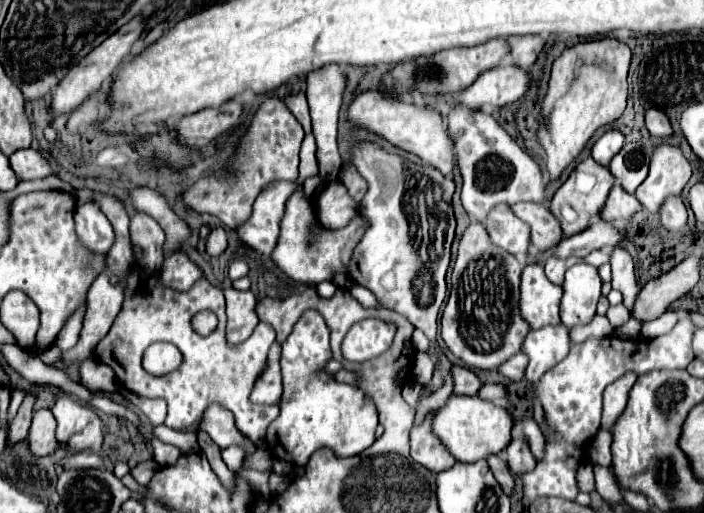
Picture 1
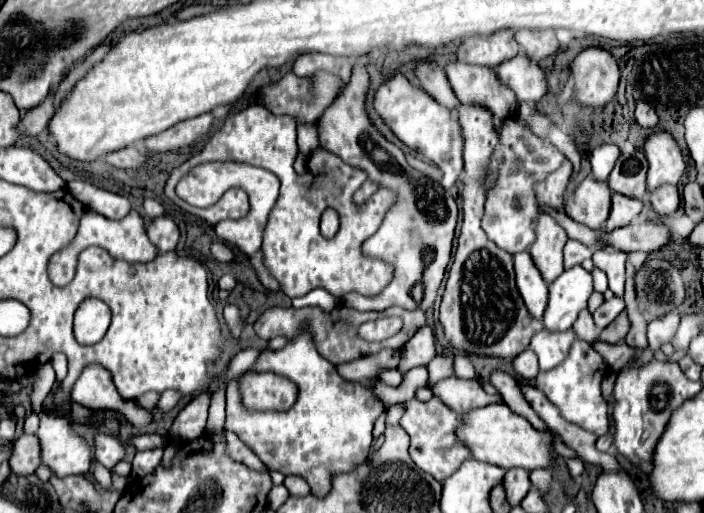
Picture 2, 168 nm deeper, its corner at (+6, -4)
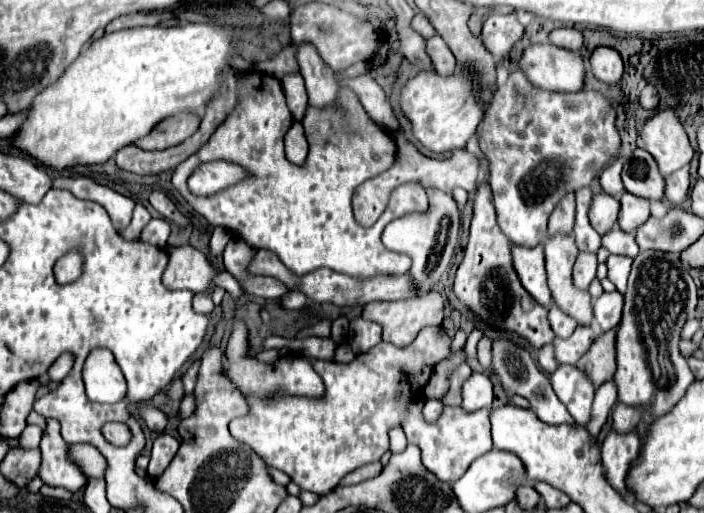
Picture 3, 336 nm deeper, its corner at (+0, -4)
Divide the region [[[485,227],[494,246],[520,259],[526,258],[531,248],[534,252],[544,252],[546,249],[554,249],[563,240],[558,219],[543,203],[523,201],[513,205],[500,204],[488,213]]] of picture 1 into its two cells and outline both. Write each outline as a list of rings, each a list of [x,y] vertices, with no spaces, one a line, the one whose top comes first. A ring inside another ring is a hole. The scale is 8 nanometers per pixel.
[[[523,201],[509,207],[511,212],[530,228],[530,242],[534,252],[554,249],[563,240],[558,219],[545,204]]]
[[[500,204],[491,210],[485,227],[490,242],[514,257],[524,259],[531,251],[530,228],[511,212],[509,205]]]

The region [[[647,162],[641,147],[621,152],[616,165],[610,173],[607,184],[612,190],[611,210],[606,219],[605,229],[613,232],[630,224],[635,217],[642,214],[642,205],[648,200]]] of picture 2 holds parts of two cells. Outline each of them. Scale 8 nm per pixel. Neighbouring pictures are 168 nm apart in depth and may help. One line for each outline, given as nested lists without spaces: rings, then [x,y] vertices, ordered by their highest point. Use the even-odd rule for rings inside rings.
[[[641,147],[632,148],[628,152],[621,152],[616,165],[610,173],[607,184],[612,193],[624,194],[640,201],[648,200],[647,162]]]
[[[613,193],[611,197],[611,210],[606,219],[605,229],[607,232],[613,232],[617,228],[621,228],[630,224],[635,217],[640,217],[642,214],[642,205],[644,201],[637,198],[624,196],[624,194]]]

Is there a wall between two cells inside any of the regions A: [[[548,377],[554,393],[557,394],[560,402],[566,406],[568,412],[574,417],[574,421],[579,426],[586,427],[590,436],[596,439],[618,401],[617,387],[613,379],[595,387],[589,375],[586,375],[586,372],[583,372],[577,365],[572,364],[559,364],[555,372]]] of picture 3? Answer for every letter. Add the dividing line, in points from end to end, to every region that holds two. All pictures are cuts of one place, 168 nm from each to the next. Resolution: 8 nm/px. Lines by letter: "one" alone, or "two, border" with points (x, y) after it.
A: two, border (597, 387), (592, 400), (591, 418), (584, 426)

